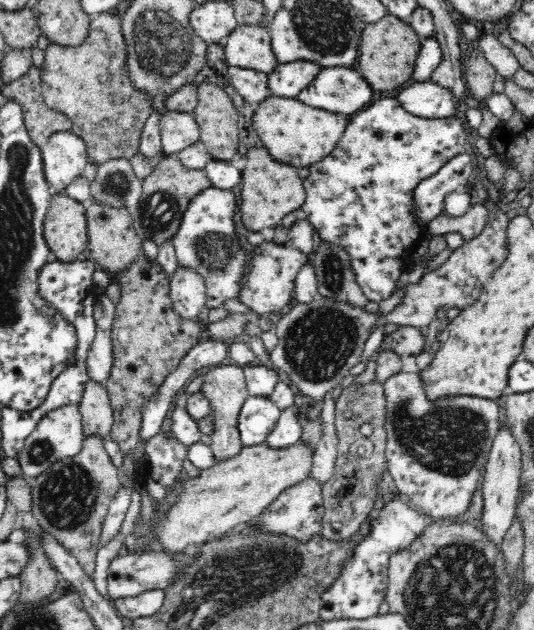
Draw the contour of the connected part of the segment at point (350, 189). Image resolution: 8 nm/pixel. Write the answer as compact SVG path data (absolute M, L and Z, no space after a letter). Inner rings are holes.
M384 98L378 99L374 103L372 102L368 108L364 108L358 113L354 114L350 122L346 125L342 138L340 138L340 140L336 143L336 146L332 149L332 152L330 152L328 156L324 156L322 160L308 167L309 175L303 179L306 198L304 204L302 204L300 208L302 216L305 217L310 224L312 224L314 230L318 232L321 239L324 239L324 241L330 241L332 243L338 243L338 245L342 245L342 247L348 251L352 269L354 269L354 273L356 273L356 280L362 287L365 296L369 300L380 302L387 299L389 296L392 296L394 282L398 280L400 274L402 274L406 267L409 266L408 260L415 240L427 230L427 226L417 226L417 224L415 224L413 221L413 216L409 216L409 214L411 214L411 196L414 187L423 178L438 172L438 170L440 170L440 168L442 168L442 166L444 166L444 164L446 164L450 159L462 153L466 153L464 146L466 146L467 142L469 141L466 140L464 128L462 127L460 120L455 117L455 115L442 119L418 118L417 116L412 116L403 110L403 108L398 105L396 98Z

